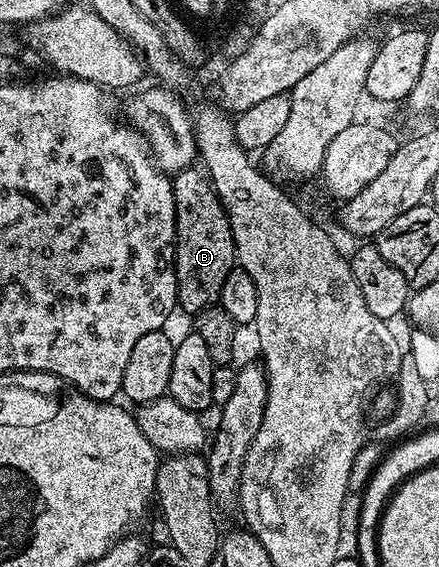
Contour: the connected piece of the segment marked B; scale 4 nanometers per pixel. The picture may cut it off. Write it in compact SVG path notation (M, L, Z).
M192 166L174 173L171 189L175 203L175 299L180 309L198 314L218 305L225 278L236 267L233 230L206 171Z

